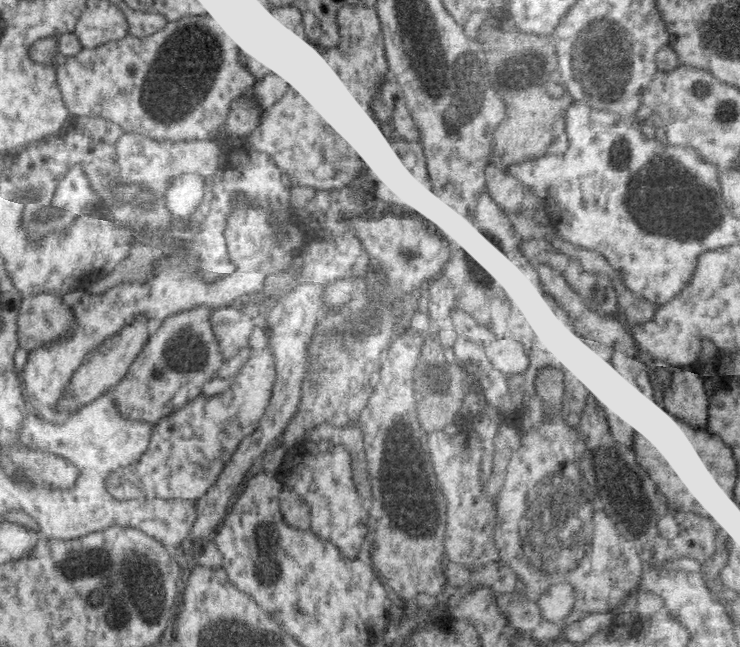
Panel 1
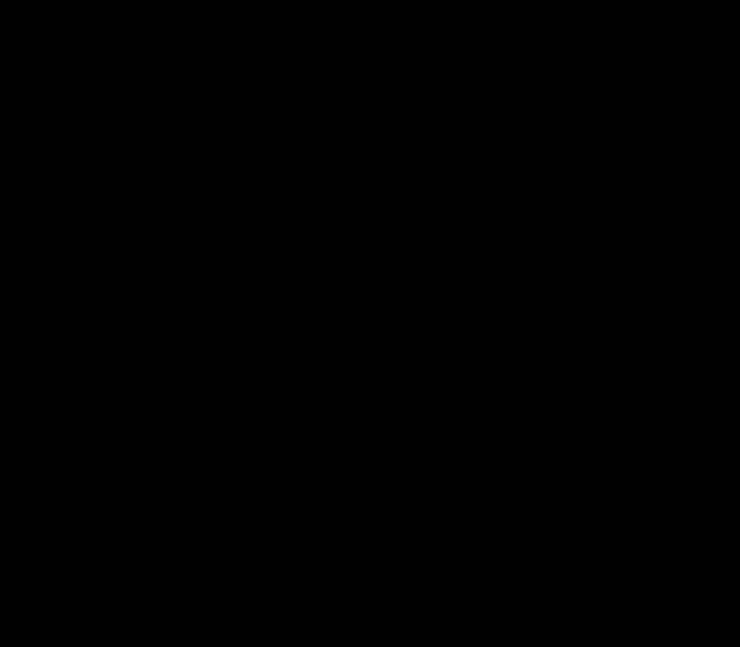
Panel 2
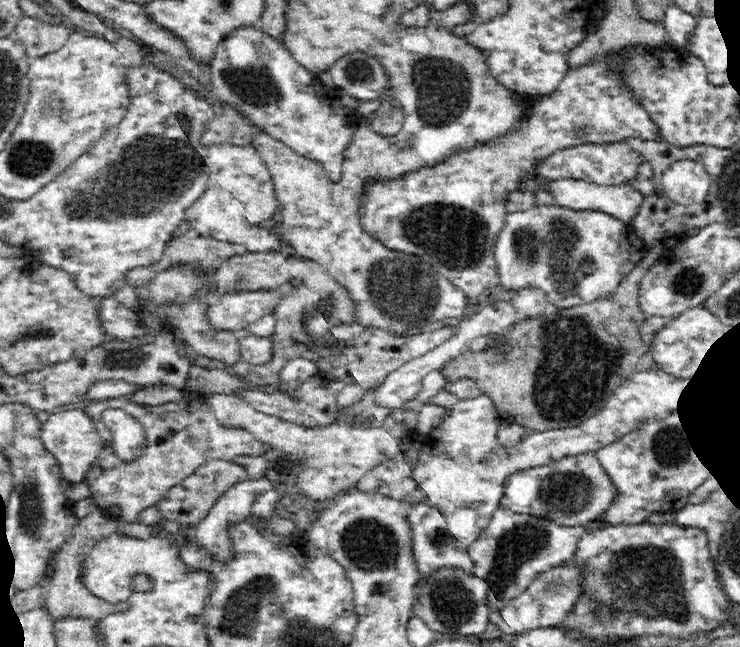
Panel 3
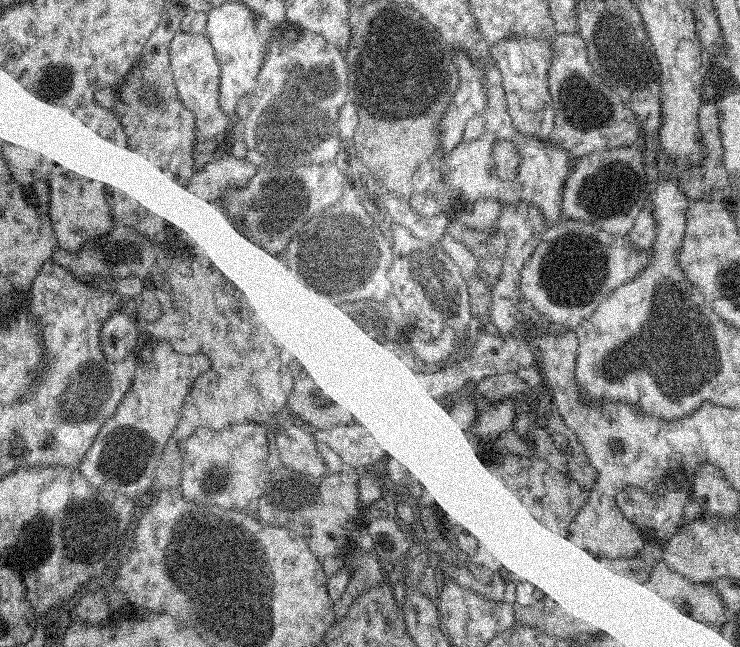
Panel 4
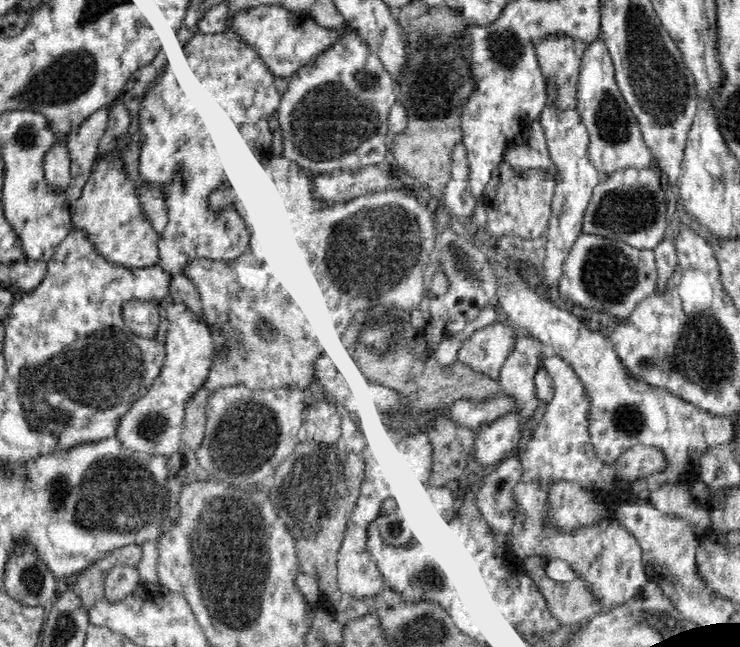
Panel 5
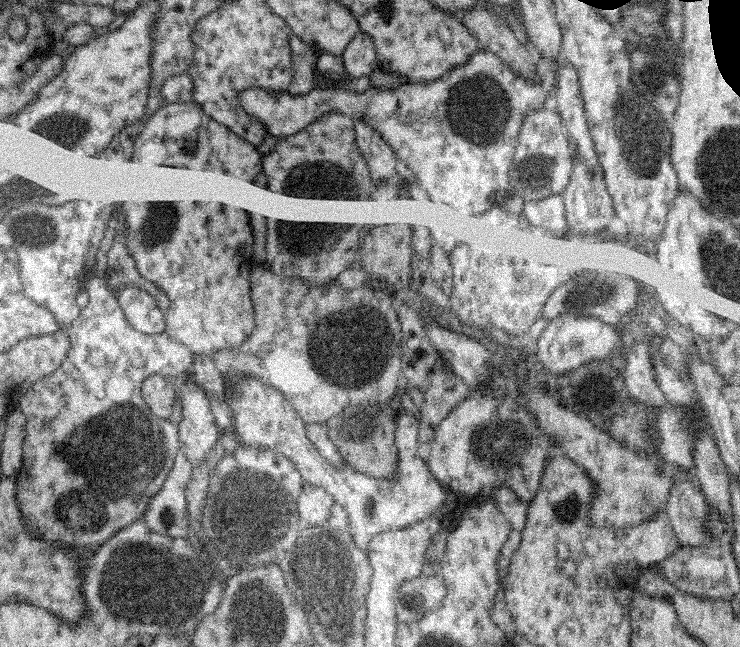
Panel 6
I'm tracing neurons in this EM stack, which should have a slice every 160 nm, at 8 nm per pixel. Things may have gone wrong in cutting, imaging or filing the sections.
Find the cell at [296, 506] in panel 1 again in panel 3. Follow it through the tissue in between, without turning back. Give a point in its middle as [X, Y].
[229, 129]

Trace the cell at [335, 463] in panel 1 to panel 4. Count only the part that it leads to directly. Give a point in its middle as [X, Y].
[225, 468]

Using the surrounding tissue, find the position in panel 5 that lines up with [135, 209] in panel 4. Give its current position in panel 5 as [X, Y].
[165, 187]

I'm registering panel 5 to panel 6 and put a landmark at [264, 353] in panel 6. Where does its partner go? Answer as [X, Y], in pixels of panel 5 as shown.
[256, 274]

